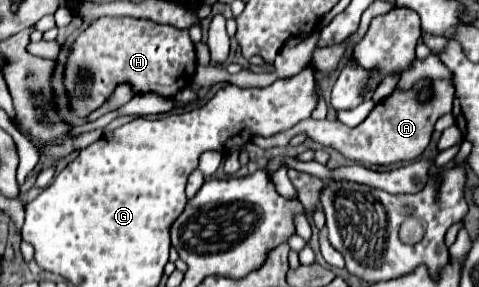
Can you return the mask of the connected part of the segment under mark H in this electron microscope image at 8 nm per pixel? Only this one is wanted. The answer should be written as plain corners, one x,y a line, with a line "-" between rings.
100,16
70,44
64,64
64,88
70,100
70,108
78,116
88,116
112,96
118,84
128,84
134,94
152,92
164,98
174,98
180,90
192,84
194,72
196,72
196,54
188,30
176,30
172,26
162,26
152,20
140,20
130,16

